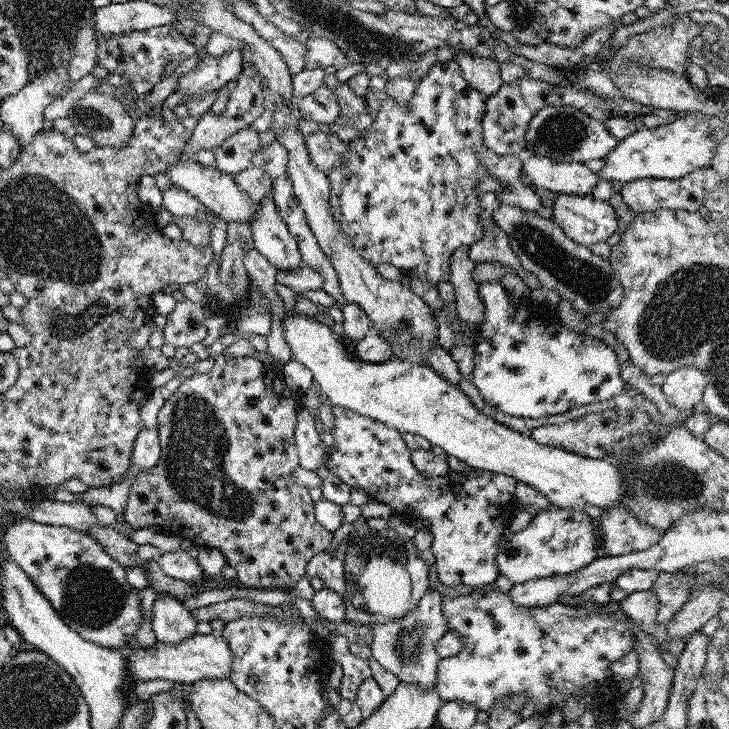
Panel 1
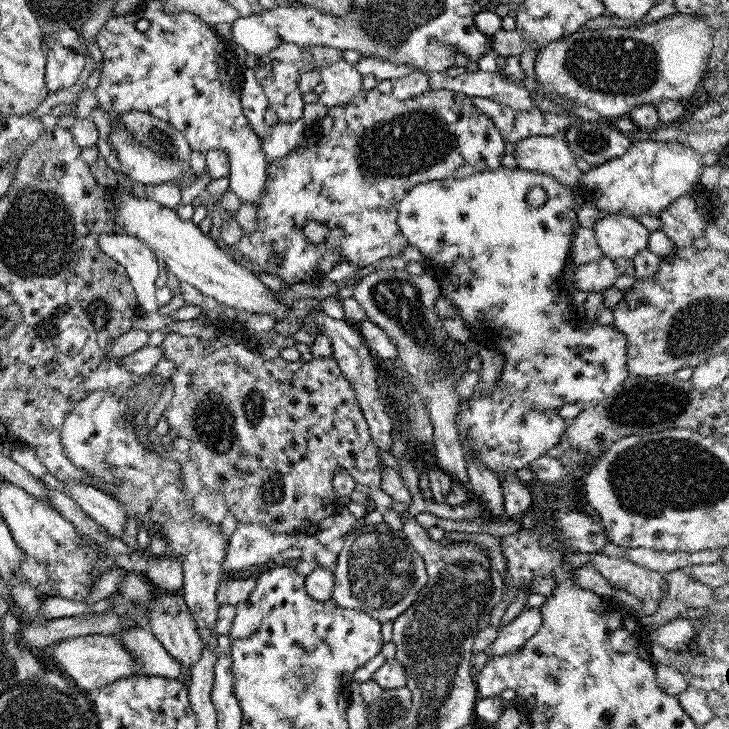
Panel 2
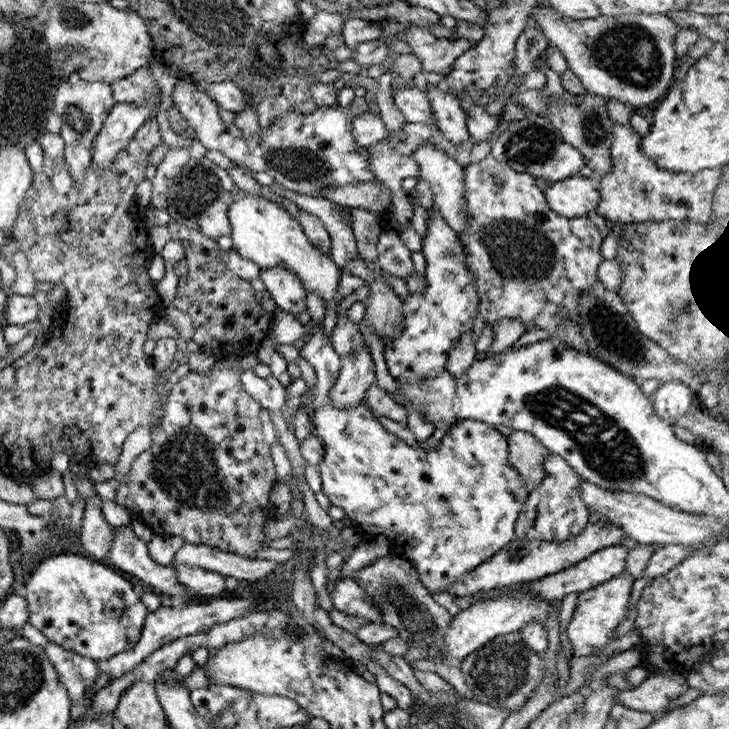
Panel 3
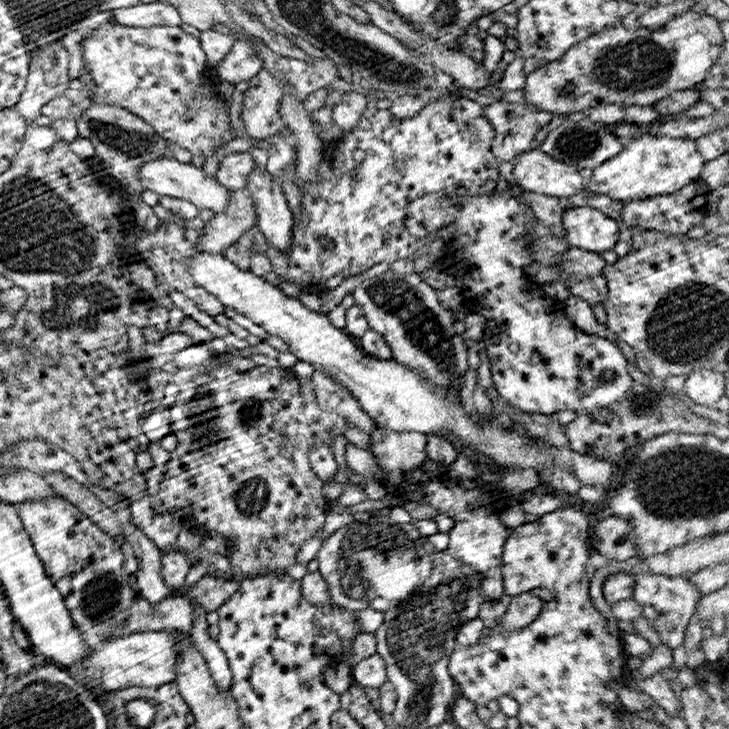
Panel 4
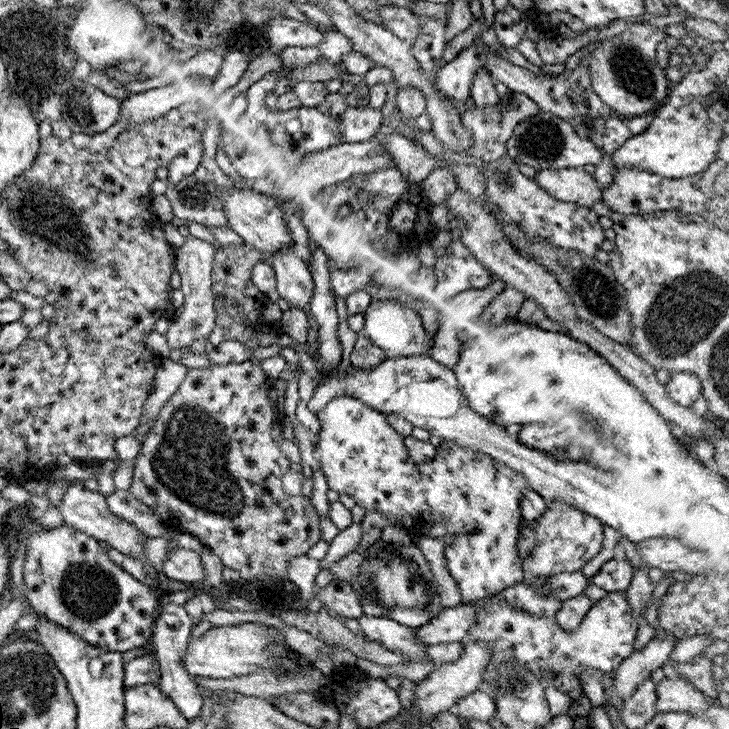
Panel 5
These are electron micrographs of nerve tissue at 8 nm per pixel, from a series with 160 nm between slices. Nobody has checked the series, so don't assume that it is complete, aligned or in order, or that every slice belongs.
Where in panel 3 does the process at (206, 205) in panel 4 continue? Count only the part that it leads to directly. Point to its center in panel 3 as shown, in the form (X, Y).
(261, 231)

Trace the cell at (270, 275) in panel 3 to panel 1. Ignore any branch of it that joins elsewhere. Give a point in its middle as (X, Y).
(271, 238)

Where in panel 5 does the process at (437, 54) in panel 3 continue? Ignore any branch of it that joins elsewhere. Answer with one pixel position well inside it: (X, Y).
(405, 25)

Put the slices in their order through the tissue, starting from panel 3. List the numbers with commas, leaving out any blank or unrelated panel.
3, 5, 1, 4, 2

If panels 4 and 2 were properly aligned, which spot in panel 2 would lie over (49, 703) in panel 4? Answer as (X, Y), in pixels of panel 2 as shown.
(39, 696)

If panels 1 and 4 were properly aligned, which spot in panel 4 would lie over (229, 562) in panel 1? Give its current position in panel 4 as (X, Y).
(223, 556)

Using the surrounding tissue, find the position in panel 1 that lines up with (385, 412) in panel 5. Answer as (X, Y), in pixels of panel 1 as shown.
(388, 417)

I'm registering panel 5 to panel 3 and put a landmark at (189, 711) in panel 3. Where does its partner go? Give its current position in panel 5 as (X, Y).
(194, 706)

